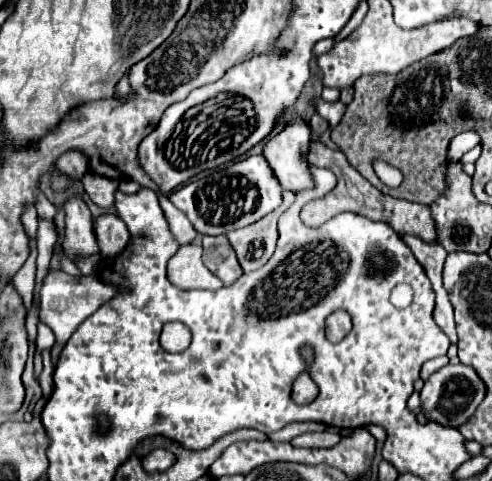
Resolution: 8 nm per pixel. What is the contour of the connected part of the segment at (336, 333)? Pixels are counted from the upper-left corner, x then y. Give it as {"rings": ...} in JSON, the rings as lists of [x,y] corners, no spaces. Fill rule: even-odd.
{"rings":[[[339,310],[327,318],[327,338],[331,342],[339,342],[351,330],[351,318],[347,312]]]}

